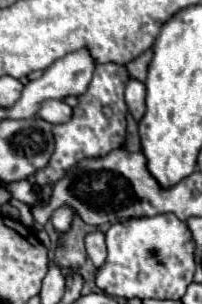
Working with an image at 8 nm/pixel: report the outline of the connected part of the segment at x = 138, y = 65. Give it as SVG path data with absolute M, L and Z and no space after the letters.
M146 50L146 52L142 52L138 58L134 58L132 62L128 62L126 68L128 68L130 76L136 78L136 80L140 80L140 82L144 82L144 80L146 80L146 72L148 72L150 60L152 60L152 50Z

